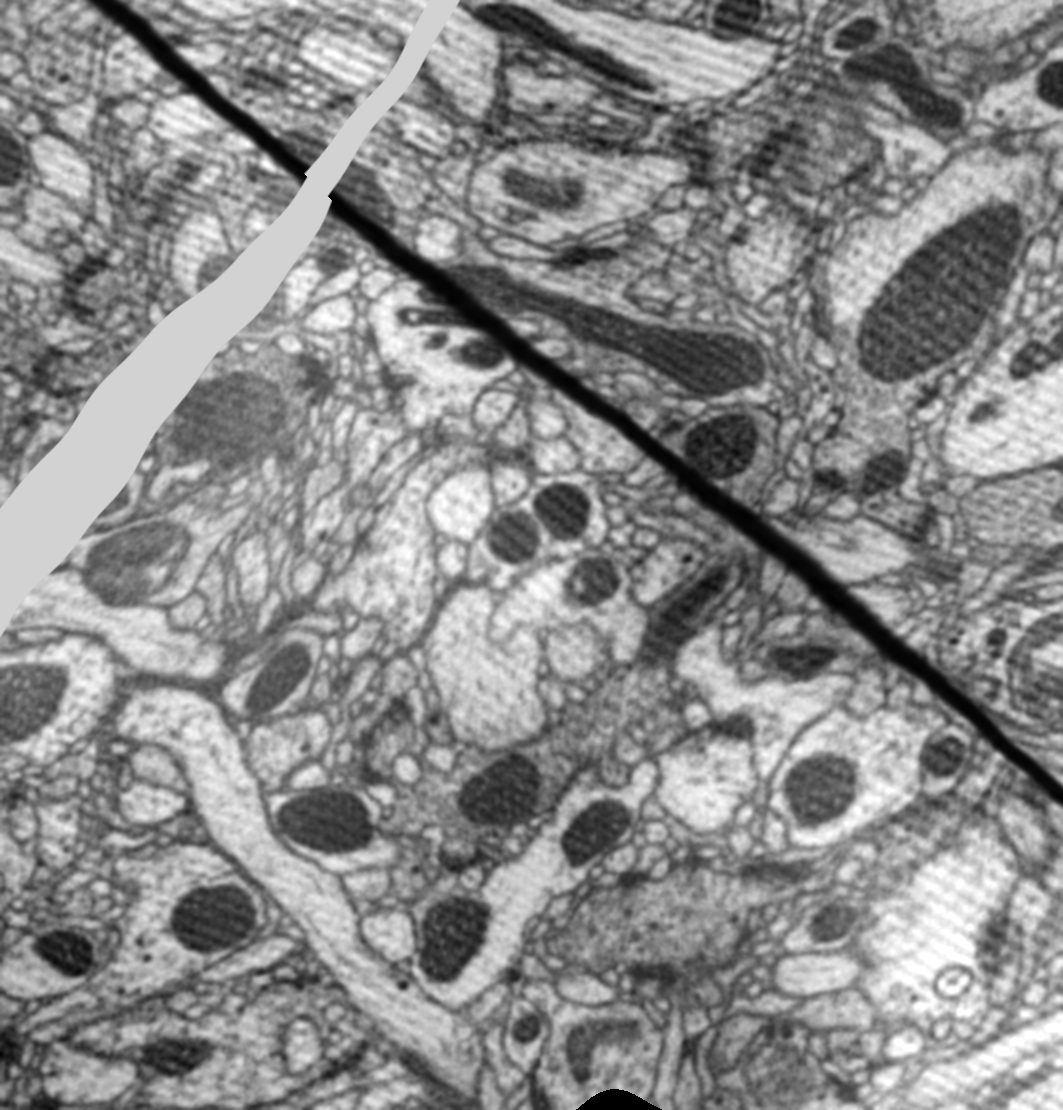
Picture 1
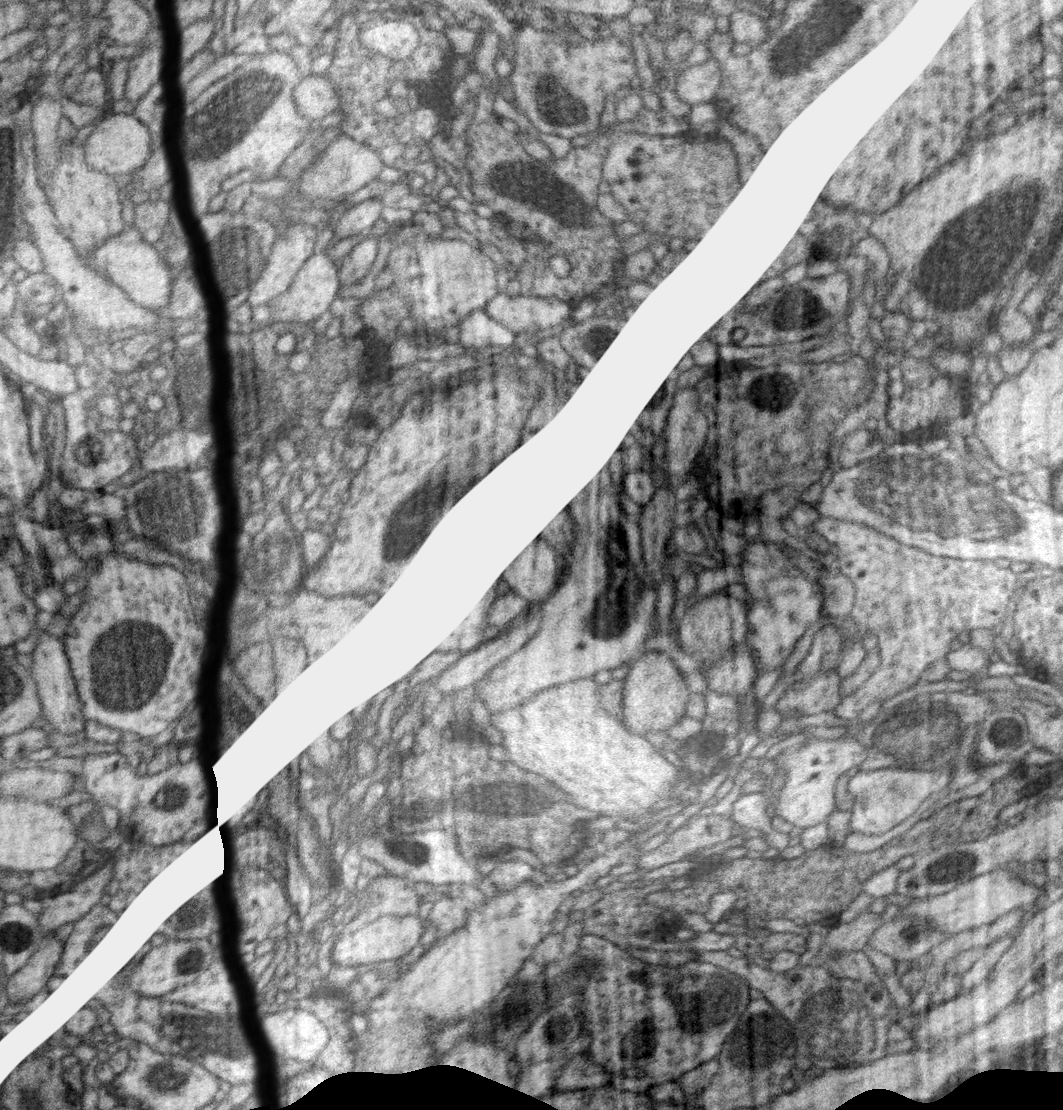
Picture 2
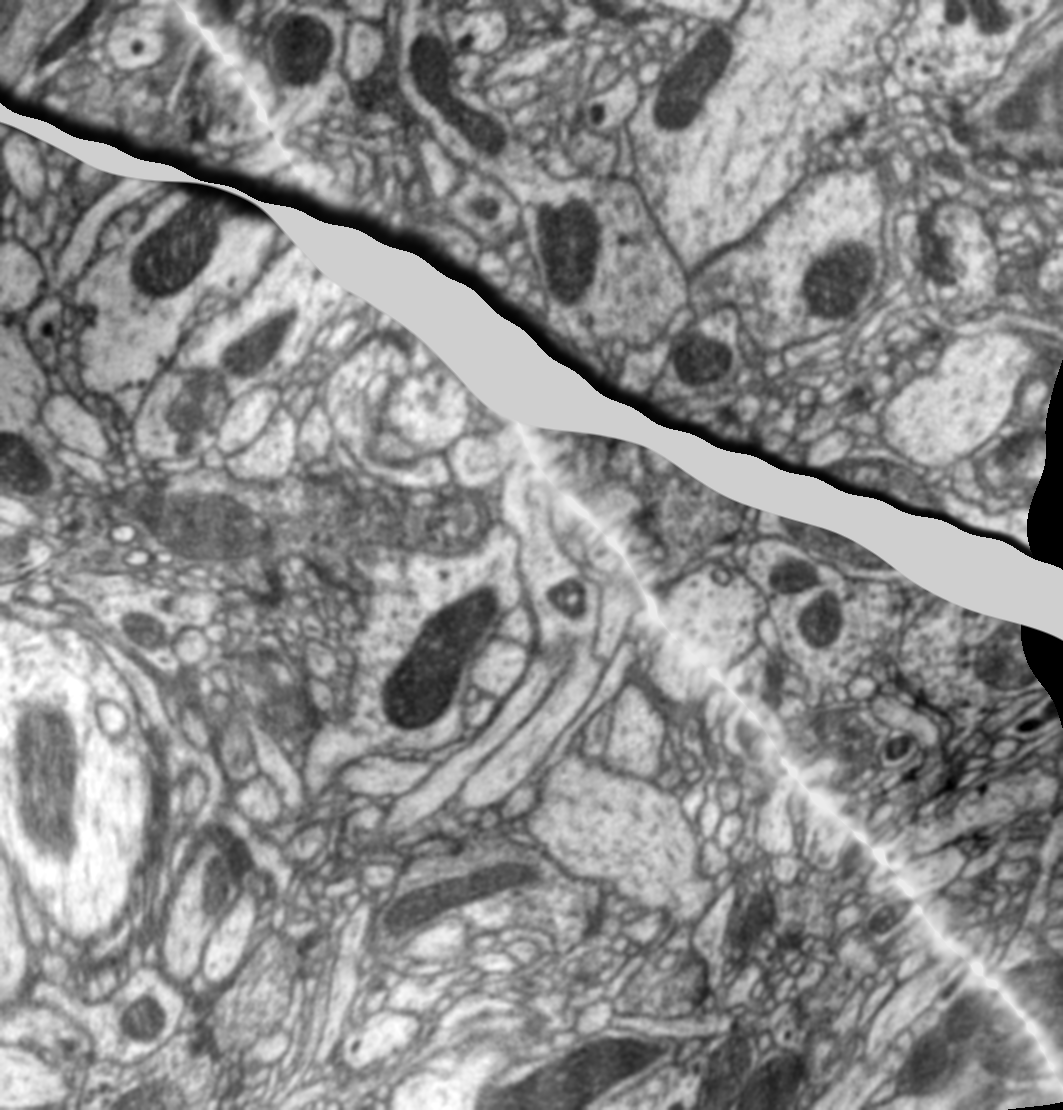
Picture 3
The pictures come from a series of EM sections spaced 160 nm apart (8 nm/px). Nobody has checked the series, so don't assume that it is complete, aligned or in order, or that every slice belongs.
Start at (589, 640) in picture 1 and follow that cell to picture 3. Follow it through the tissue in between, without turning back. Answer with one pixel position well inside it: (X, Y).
(637, 735)

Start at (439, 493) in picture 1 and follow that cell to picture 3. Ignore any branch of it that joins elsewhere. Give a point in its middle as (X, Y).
(500, 666)

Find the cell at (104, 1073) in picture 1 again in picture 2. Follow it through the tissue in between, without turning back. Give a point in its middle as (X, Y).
(173, 1086)

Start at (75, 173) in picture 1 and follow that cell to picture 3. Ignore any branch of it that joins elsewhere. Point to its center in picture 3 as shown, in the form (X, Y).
(13, 280)

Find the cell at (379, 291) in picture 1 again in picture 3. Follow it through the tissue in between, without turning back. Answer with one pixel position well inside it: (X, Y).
(316, 432)

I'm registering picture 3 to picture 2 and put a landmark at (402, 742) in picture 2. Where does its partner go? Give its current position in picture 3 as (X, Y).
(398, 846)

